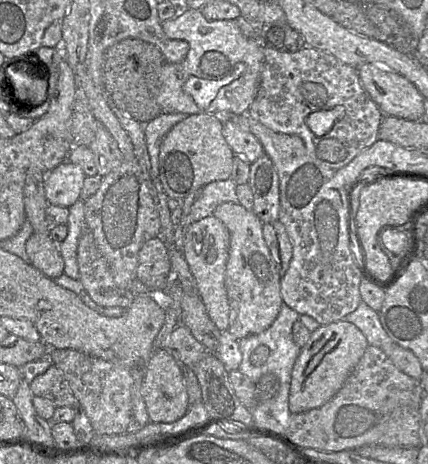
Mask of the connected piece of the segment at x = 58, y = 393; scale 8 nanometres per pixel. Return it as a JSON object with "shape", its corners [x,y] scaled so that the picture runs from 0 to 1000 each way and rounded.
{"shape":[[[129,787],[117,789],[100,806],[84,810],[68,828],[79,853],[117,862],[129,877],[180,875],[150,808]]]}

